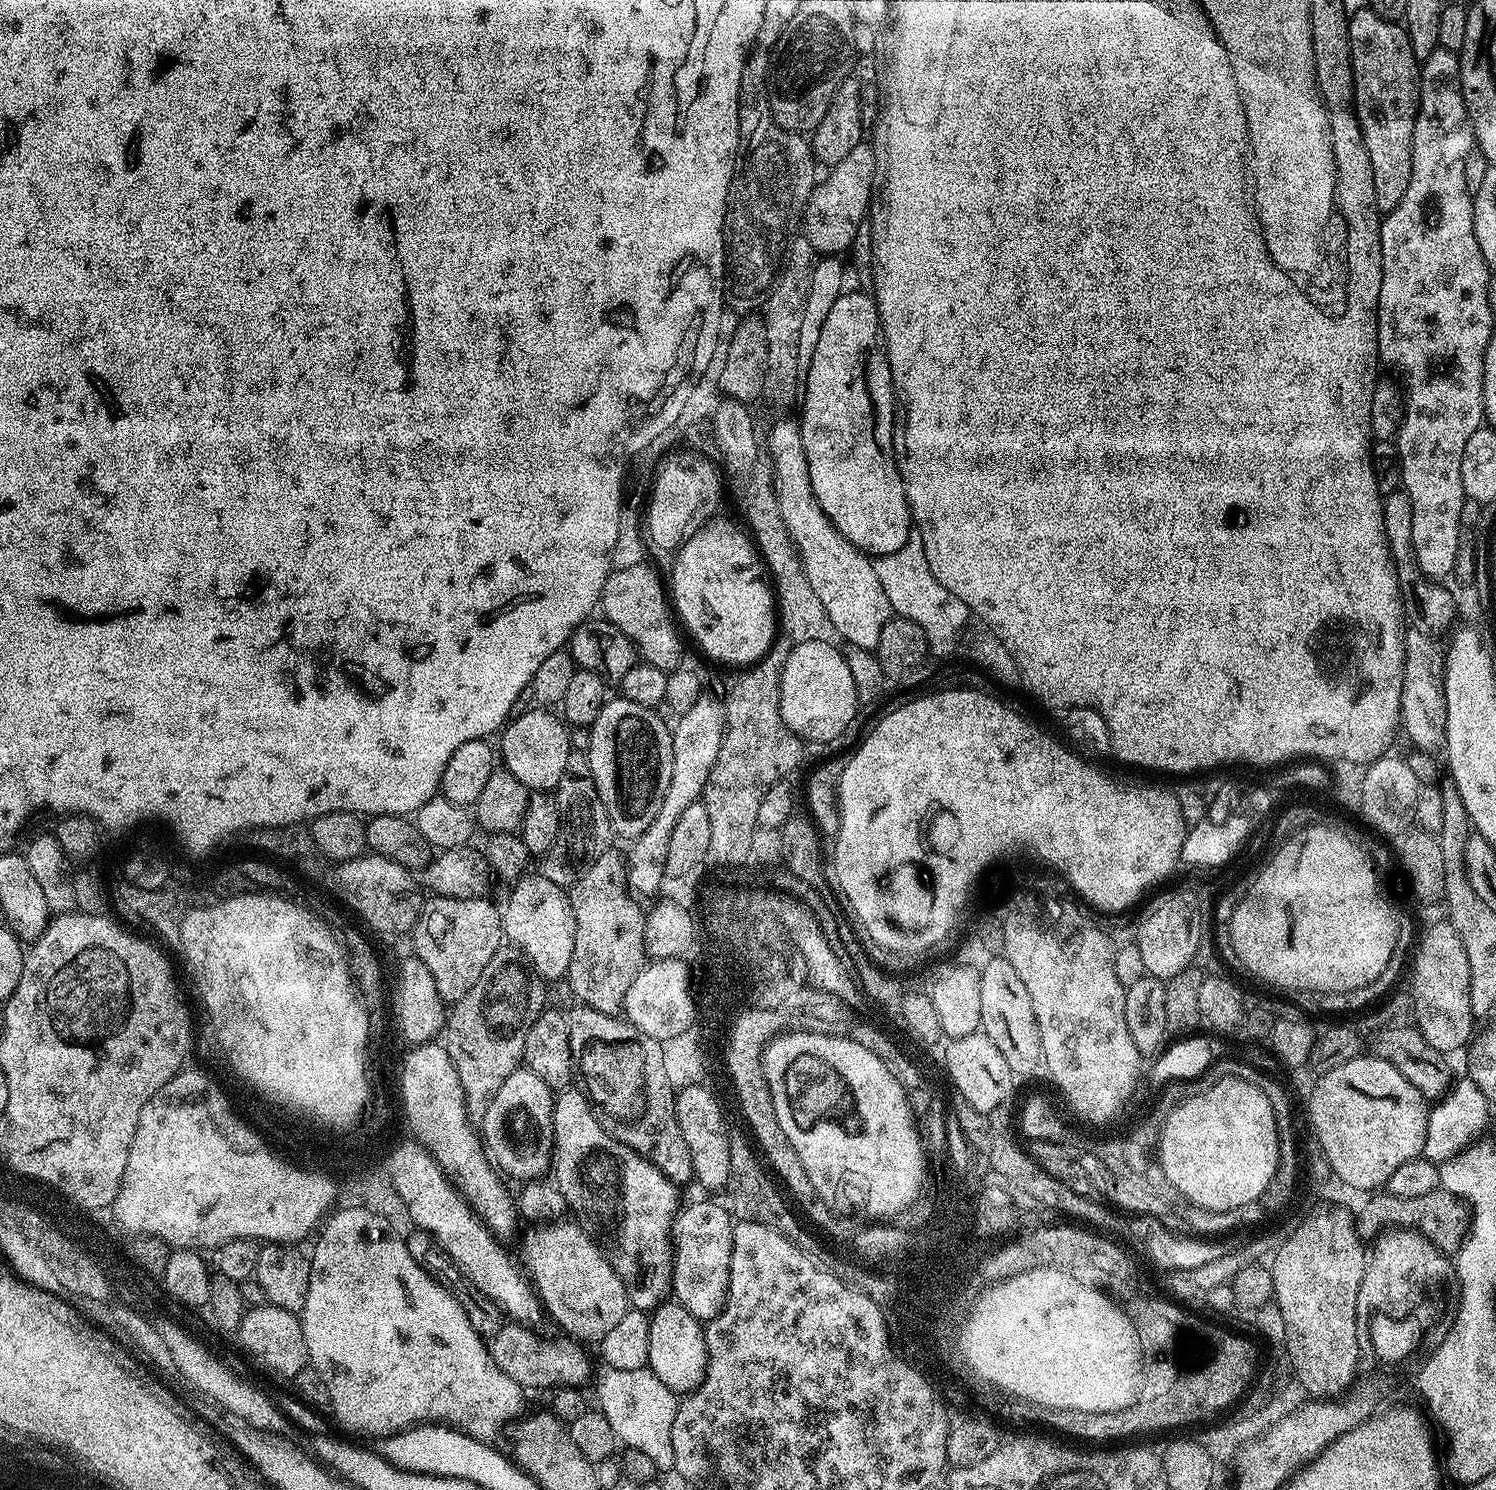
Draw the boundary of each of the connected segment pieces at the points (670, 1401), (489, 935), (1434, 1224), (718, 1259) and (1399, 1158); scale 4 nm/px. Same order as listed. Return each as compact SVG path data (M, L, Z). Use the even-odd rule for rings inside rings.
M607 1367L598 1382L598 1408L607 1418L617 1439L627 1448L649 1456L659 1471L674 1467L674 1446L671 1431L677 1414L678 1398L647 1367L618 1370Z
M433 895L423 903L420 918L412 931L412 950L430 970L445 1002L455 1002L464 997L478 982L483 967L503 945L503 915L501 909L489 900L487 897L454 899Z
M1442 1186L1420 1198L1400 1198L1391 1194L1380 1195L1382 1194L1369 1195L1367 1197L1369 1200L1361 1206L1360 1212L1355 1213L1357 1234L1364 1242L1375 1241L1383 1230L1393 1226L1411 1226L1431 1239L1437 1249L1442 1246L1456 1247L1460 1236L1464 1234L1468 1216L1465 1216L1461 1204L1453 1199L1454 1194L1450 1194Z
M696 1200L693 1204L685 1203L680 1211L676 1213L676 1220L672 1224L672 1244L674 1253L672 1255L672 1290L671 1295L674 1297L675 1303L682 1305L686 1310L701 1322L713 1320L714 1317L726 1306L726 1298L728 1297L728 1287L730 1286L730 1254L732 1253L732 1225L734 1217L727 1207L724 1208L720 1204L715 1204L712 1200Z
M1364 1054L1344 1063L1344 1068L1332 1072L1320 1082L1312 1100L1315 1126L1318 1126L1319 1137L1335 1177L1347 1189L1366 1190L1365 1192L1374 1192L1387 1185L1394 1171L1423 1153L1429 1111L1423 1094L1390 1062L1377 1058L1374 1054Z

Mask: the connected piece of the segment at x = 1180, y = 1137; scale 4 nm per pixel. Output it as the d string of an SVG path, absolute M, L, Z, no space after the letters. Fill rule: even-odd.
M1223 1082L1210 1087L1206 1093L1198 1093L1192 1099L1183 1101L1169 1114L1167 1123L1164 1129L1161 1130L1158 1147L1158 1159L1162 1170L1166 1172L1166 1177L1170 1178L1170 1182L1174 1184L1186 1199L1196 1205L1206 1206L1209 1213L1219 1214L1230 1210L1238 1204L1246 1202L1254 1202L1254 1198L1258 1194L1262 1194L1262 1190L1266 1186L1270 1186L1270 1178L1274 1165L1280 1161L1280 1130L1273 1123L1273 1114L1271 1104L1265 1099L1263 1093L1257 1091L1257 1088L1252 1084L1241 1082Z

